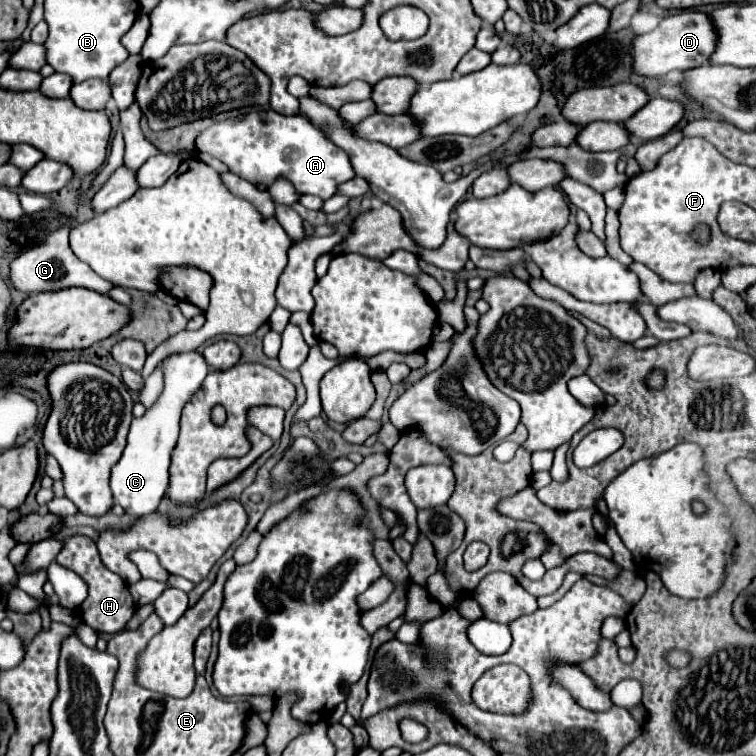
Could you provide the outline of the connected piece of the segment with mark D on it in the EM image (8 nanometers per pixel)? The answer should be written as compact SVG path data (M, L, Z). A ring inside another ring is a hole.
M684 11L682 15L666 17L654 31L638 35L634 39L634 73L656 77L674 69L694 69L708 63L708 57L716 51L716 29L710 15L702 11Z

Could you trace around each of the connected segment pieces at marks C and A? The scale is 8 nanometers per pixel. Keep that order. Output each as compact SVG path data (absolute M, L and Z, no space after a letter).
M196 351L186 353L170 353L162 363L164 373L164 391L158 401L146 411L144 417L134 419L128 435L128 445L122 453L122 459L112 467L112 493L114 501L124 507L126 515L142 517L150 515L158 509L160 499L168 487L168 465L170 465L170 451L178 439L178 423L184 405L192 399L192 395L200 389L208 365L204 357Z
M272 109L212 125L198 135L196 149L224 161L232 173L254 185L268 189L276 177L286 177L298 193L316 195L324 201L338 193L338 185L356 177L348 153L332 145L304 115L284 117Z

